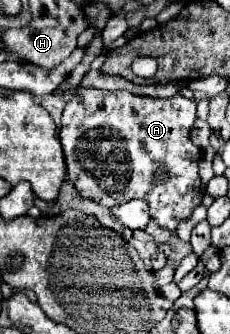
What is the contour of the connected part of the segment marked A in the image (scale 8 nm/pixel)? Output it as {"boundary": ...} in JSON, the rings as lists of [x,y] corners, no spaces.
{"boundary":[[[79,88],[75,98],[69,100],[63,110],[59,130],[59,138],[65,150],[69,182],[73,182],[73,186],[83,198],[91,198],[105,208],[113,208],[135,198],[145,200],[151,206],[153,220],[167,230],[175,230],[177,224],[189,218],[193,208],[201,204],[201,150],[189,140],[189,130],[197,118],[195,110],[195,100],[187,100],[181,94],[161,100],[133,96],[125,90],[109,92],[97,88]]]}

